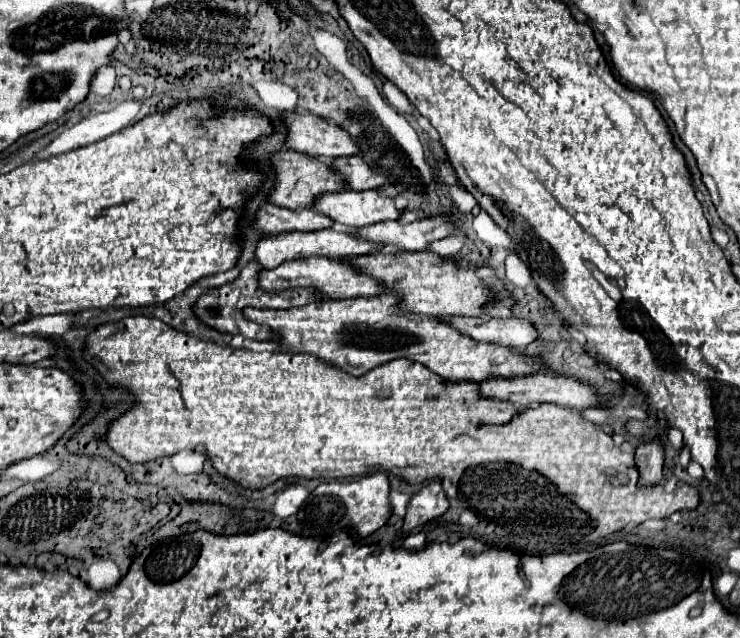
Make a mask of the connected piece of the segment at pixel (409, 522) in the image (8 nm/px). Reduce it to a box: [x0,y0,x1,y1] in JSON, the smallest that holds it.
[402,481,448,533]

